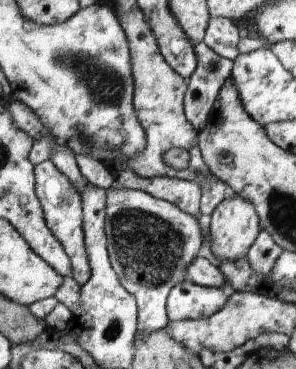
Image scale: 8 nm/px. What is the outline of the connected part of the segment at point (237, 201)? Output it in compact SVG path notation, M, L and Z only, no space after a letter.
M229 192L228 196L215 207L210 222L210 245L213 261L236 260L247 256L248 249L259 235L260 219L255 206L239 194Z

